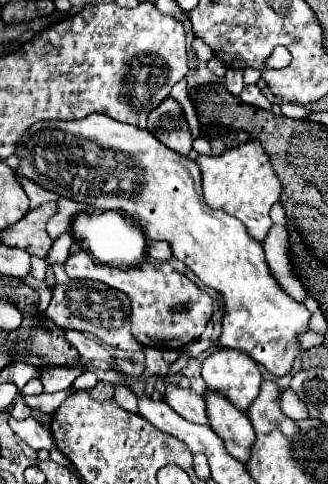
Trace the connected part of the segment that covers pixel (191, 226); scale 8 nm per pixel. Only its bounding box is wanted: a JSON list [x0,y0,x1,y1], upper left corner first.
[16,113,310,377]

